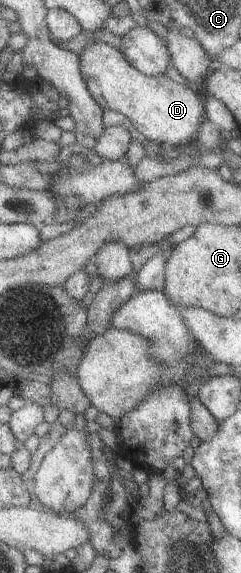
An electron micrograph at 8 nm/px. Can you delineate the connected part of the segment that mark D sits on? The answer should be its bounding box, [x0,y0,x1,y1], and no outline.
[78,42,205,148]

